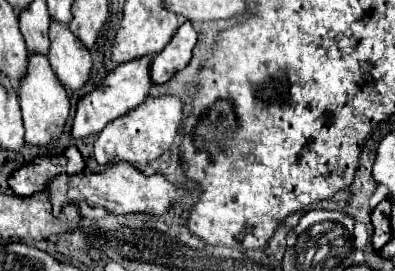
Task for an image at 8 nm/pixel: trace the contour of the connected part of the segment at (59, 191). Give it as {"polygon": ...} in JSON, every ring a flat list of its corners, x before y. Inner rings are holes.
{"polygon":[[112,162,106,166,106,170,96,172,96,174,90,174,90,172,58,174,46,184,46,190,48,190,48,198,54,206,56,216,60,214,62,204,70,204,70,202,86,202,88,206,100,206,100,208,106,208,108,212,114,212,114,214,152,212,152,214,160,216,160,214,168,212,172,202,176,202,188,194,188,190,170,184,160,174,144,176,128,162]]}

